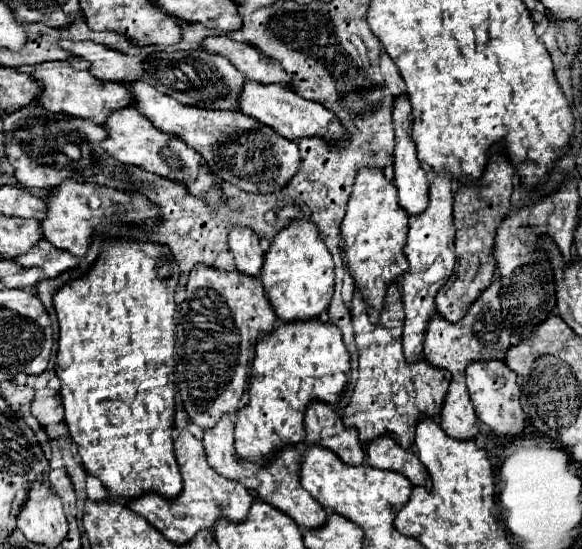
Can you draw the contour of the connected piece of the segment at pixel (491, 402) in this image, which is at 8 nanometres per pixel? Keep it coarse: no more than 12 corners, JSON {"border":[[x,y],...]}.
{"border":[[504,361],[470,363],[476,417],[496,435],[524,429],[516,373]]}

